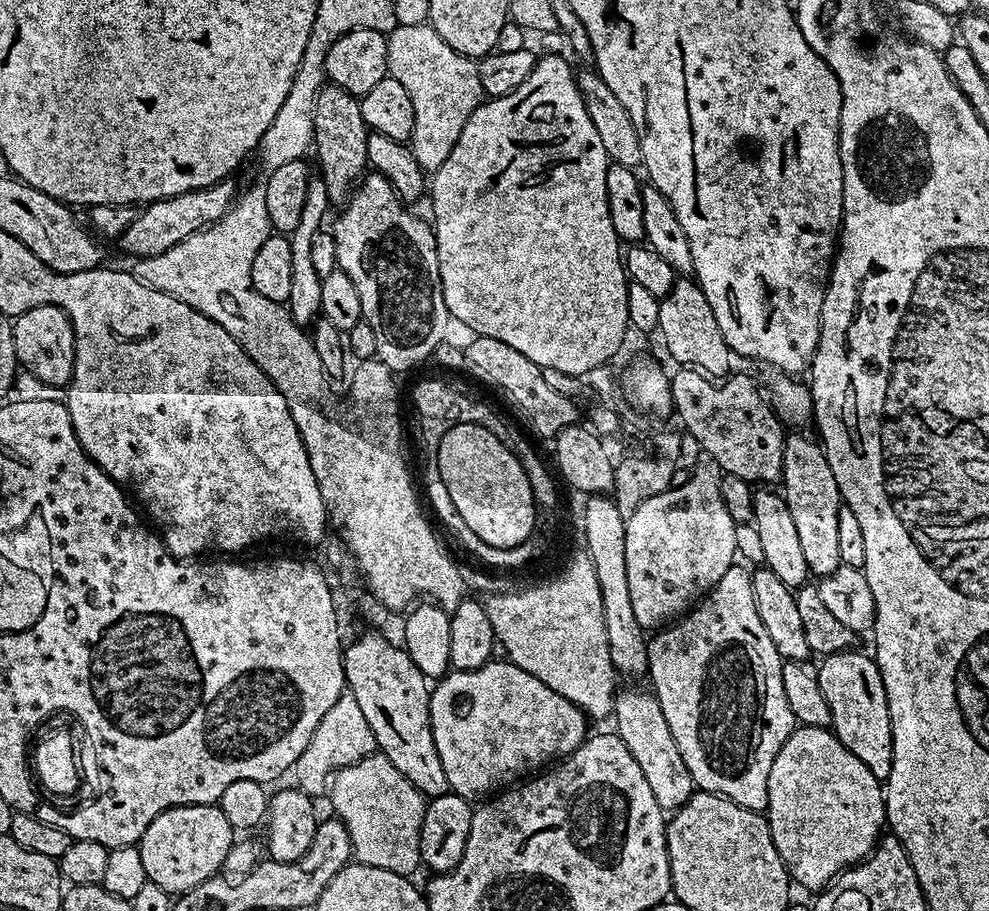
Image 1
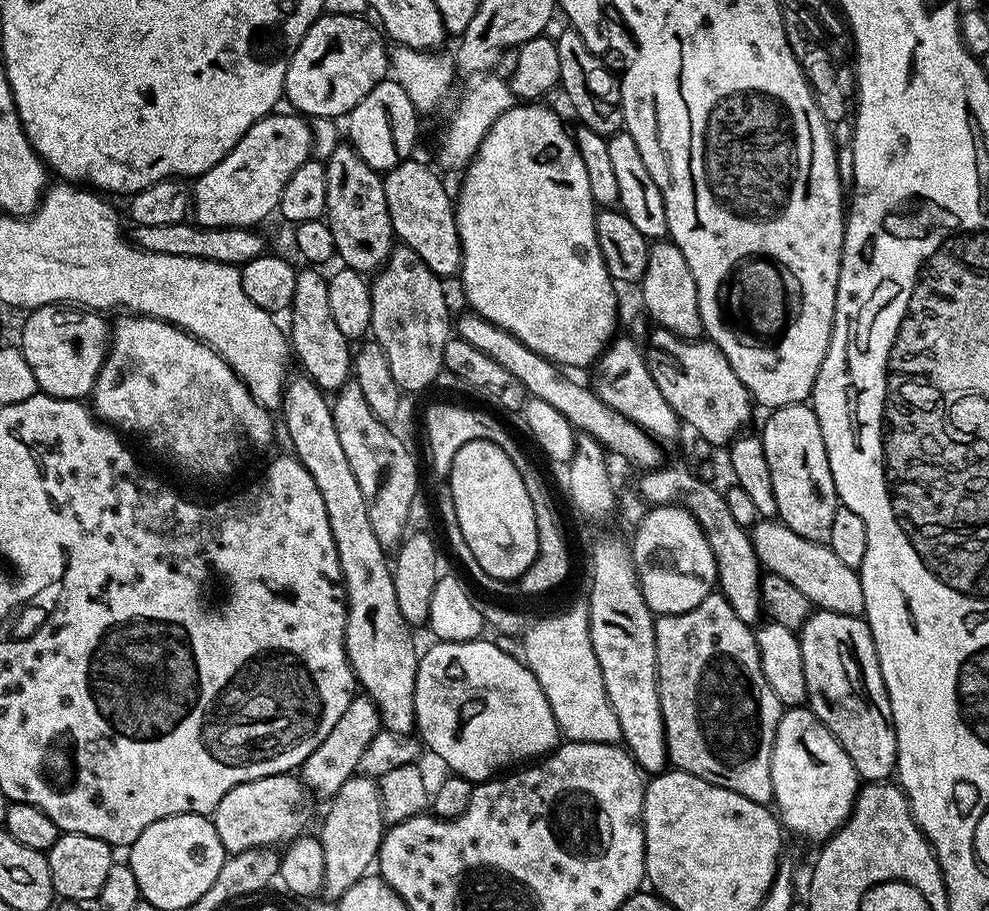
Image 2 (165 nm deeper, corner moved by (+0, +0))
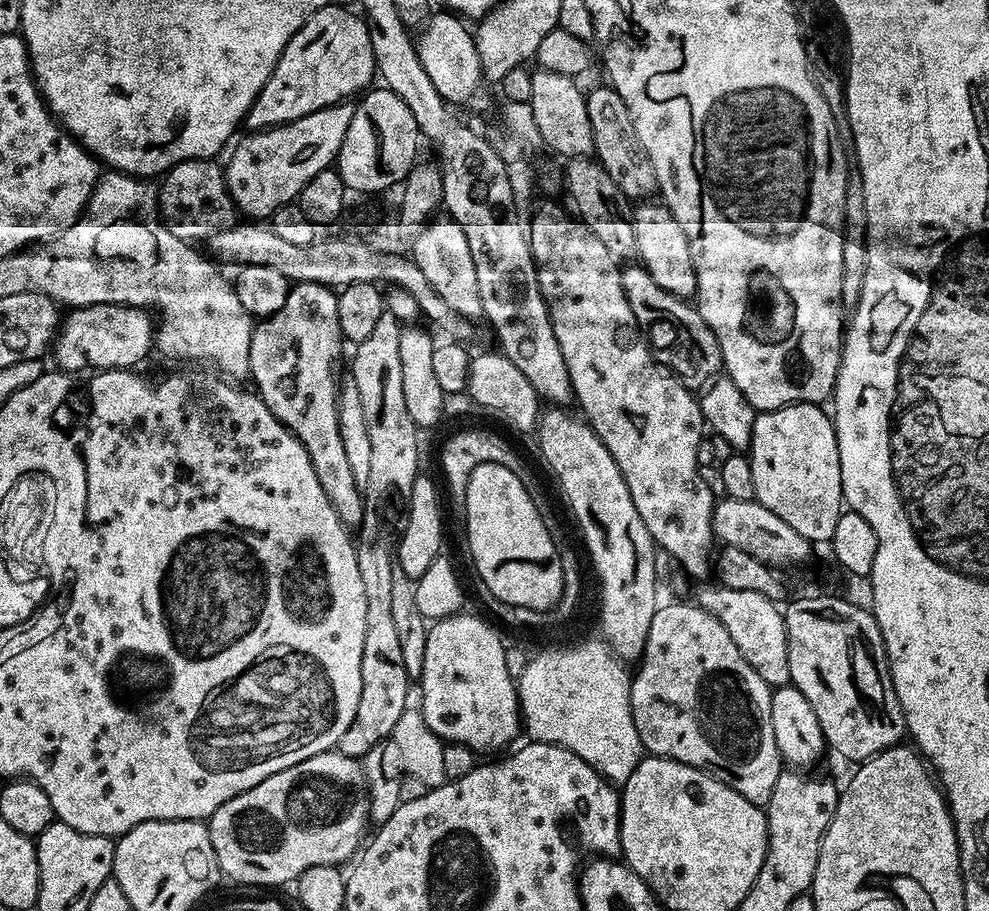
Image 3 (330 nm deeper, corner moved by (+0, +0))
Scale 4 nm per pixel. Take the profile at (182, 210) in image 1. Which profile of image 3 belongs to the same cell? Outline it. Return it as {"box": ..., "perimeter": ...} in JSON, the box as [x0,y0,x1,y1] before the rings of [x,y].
{"box":[224,102,355,218],"perimeter":[[[341,102],[314,110],[314,114],[306,114],[293,124],[249,131],[224,168],[224,177],[237,209],[243,215],[245,212],[248,218],[271,218],[282,206],[293,203],[314,174],[335,165],[355,109],[355,103]]]}

